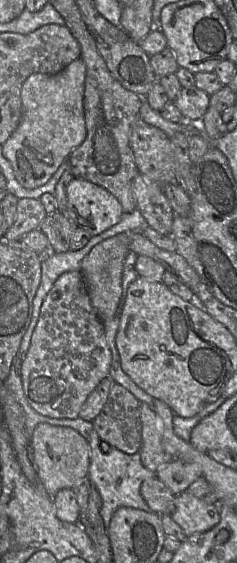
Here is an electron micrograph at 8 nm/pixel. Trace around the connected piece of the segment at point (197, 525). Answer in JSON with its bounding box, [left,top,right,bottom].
[170,491,220,537]

